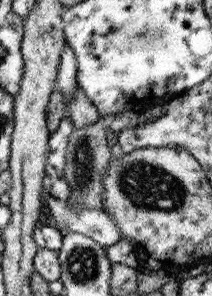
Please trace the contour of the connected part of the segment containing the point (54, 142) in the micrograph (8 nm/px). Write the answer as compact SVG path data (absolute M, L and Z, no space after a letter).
M64 112L60 119L58 128L48 135L47 140L47 156L45 160L44 174L41 178L41 200L44 204L44 214L48 220L60 229L63 233L78 233L96 241L100 246L106 247L116 244L120 240L120 233L116 230L116 225L108 216L106 211L94 210L94 208L82 208L82 210L74 210L72 206L66 204L68 199L68 184L64 182L64 161L66 159L66 145L69 134L73 131L72 123L68 119L68 113Z

